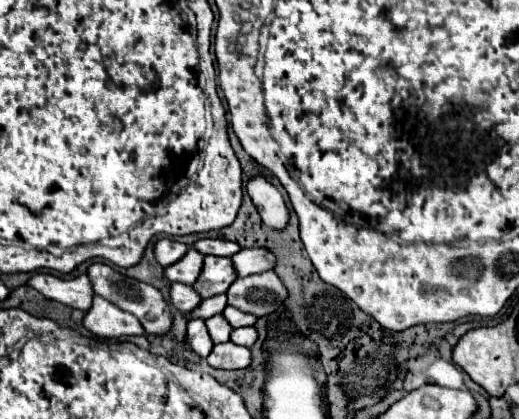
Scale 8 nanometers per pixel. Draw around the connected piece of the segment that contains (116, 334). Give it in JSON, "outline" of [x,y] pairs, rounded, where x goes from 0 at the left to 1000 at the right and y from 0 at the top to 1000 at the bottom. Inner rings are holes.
{"outline":[[[197,706],[177,711],[177,730],[173,740],[166,740],[158,773],[166,788],[173,788],[193,807],[231,807],[277,792],[274,773],[258,749],[231,740]]]}

